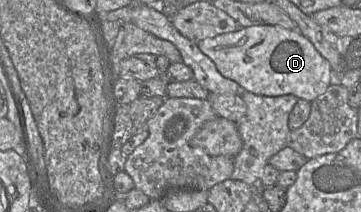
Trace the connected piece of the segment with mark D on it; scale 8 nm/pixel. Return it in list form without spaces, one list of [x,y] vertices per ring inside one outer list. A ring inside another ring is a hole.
[[[272,25],[240,27],[233,32],[206,38],[197,45],[223,77],[255,95],[294,95],[311,102],[325,93],[333,82],[329,61],[297,29]]]

